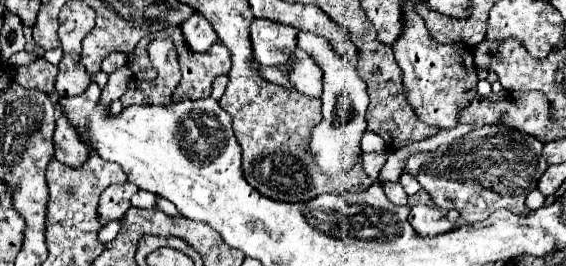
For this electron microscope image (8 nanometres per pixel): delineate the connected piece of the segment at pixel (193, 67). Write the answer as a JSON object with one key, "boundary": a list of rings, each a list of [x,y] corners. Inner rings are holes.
{"boundary":[[[182,40],[180,68],[184,76],[184,100],[198,100],[212,94],[212,82],[220,74],[230,72],[230,52],[222,42],[212,44],[206,52],[190,52]]]}

